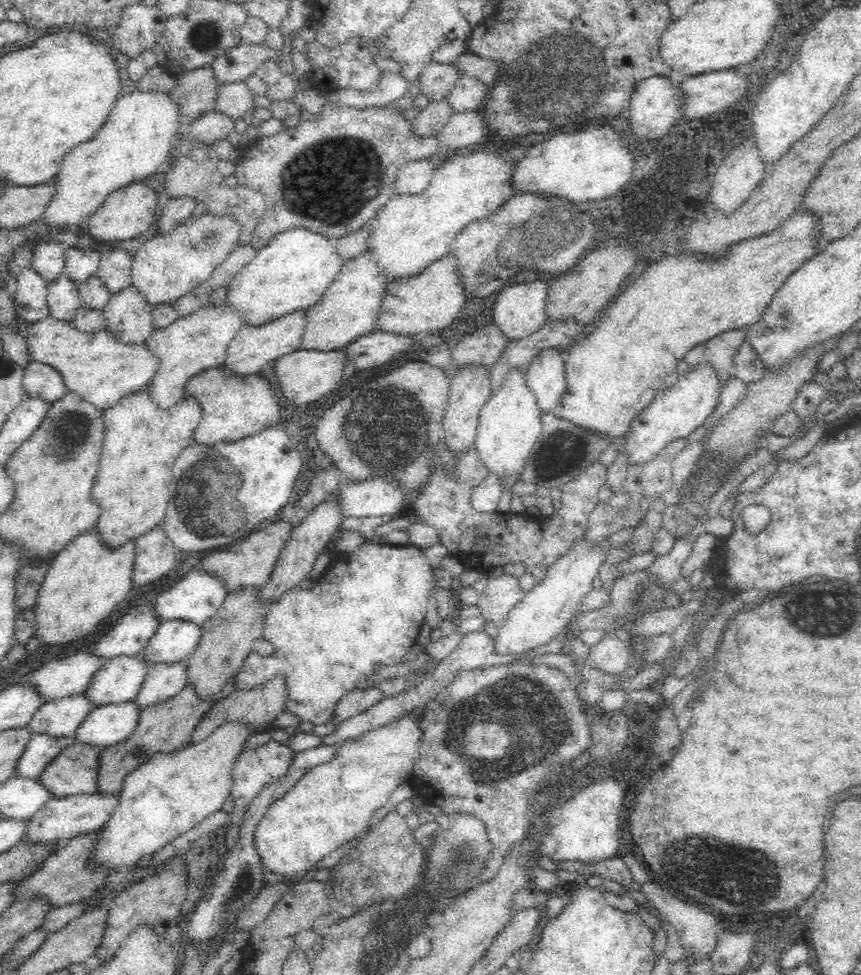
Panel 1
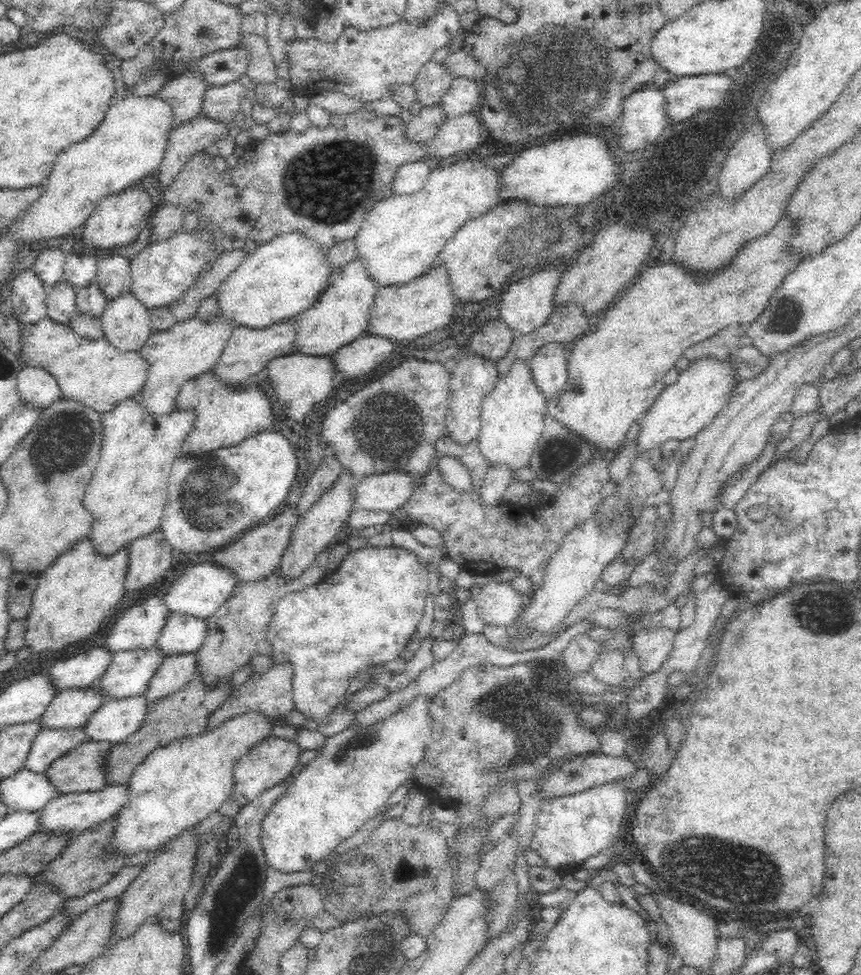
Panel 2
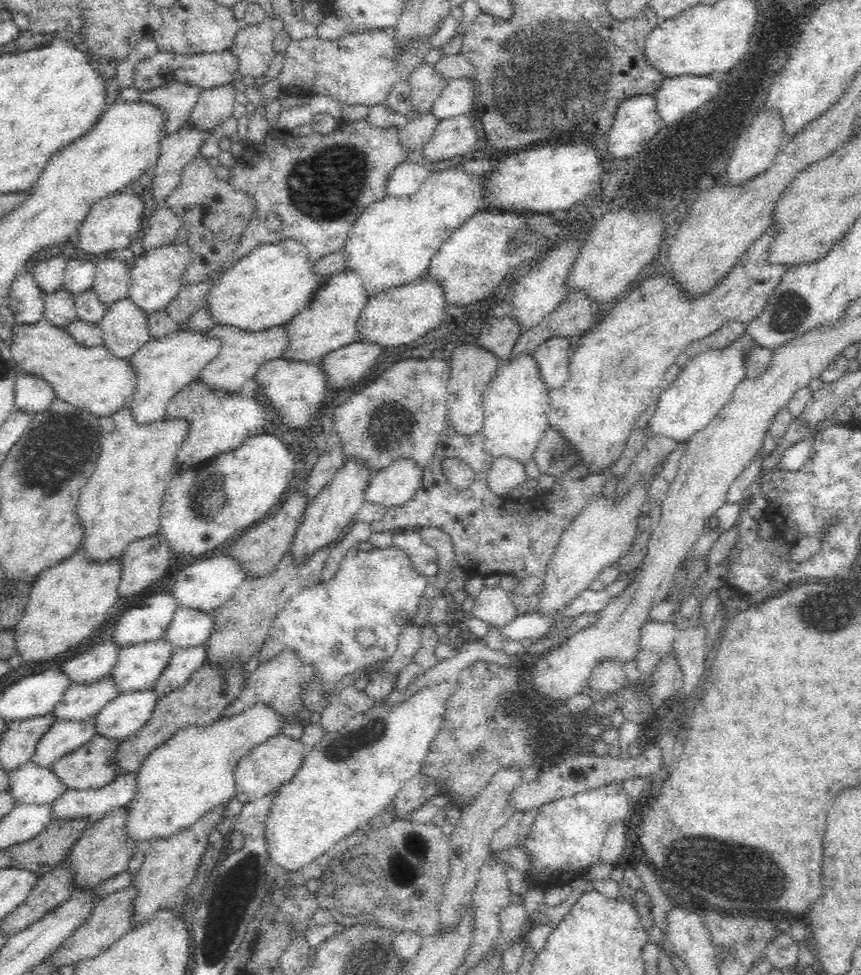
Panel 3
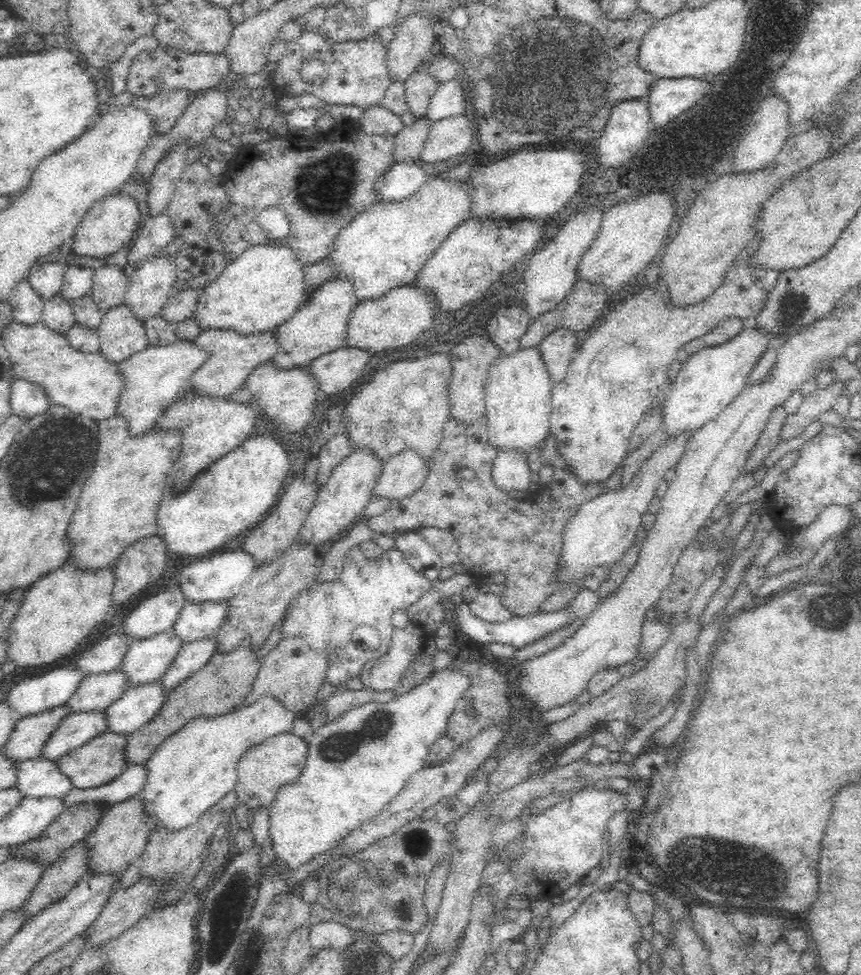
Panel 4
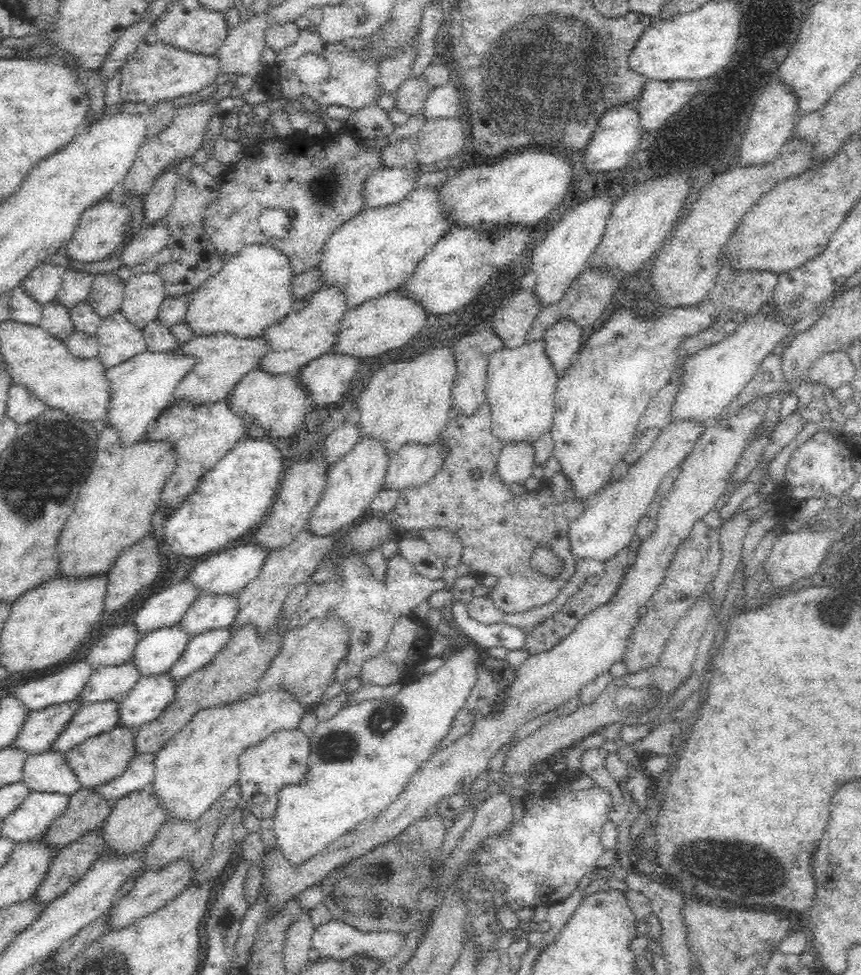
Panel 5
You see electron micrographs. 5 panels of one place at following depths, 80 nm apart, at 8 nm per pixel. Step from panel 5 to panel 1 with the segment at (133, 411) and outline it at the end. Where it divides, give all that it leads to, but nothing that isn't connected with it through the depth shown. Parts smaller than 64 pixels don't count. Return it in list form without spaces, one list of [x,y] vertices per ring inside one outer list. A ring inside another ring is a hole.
[[[208,303],[194,314],[178,317],[166,328],[154,329],[143,345],[157,358],[156,372],[146,386],[149,398],[157,410],[168,410],[176,406],[184,385],[194,375],[212,367],[220,367],[232,337],[242,325],[237,312],[232,312],[223,304],[214,306]]]

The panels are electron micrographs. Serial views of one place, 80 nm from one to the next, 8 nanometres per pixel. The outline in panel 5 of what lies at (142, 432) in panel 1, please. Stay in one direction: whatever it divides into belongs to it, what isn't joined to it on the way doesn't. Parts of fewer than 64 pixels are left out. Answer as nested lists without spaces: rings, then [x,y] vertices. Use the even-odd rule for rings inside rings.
[[[105,425],[98,427],[96,462],[53,549],[58,561],[58,580],[66,583],[106,575],[124,549],[151,534],[152,516],[177,465],[173,448],[165,442],[139,441],[130,448],[122,448],[115,430]]]

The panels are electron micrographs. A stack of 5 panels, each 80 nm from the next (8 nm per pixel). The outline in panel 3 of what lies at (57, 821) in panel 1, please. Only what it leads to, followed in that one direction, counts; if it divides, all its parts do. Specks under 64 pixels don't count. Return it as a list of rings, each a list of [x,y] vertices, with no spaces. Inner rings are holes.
[[[138,771],[121,772],[114,782],[87,790],[68,790],[52,802],[52,819],[83,817],[88,815],[96,822],[111,808],[128,805],[137,794]]]

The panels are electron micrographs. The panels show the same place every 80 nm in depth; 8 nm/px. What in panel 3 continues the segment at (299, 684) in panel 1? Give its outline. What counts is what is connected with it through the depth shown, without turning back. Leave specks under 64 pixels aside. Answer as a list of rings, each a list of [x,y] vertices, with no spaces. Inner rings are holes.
[[[354,547],[348,550],[346,558],[344,558],[334,578],[303,588],[284,604],[284,608],[280,608],[280,612],[278,612],[278,616],[276,616],[272,628],[270,628],[268,639],[264,642],[258,654],[259,661],[262,662],[276,656],[284,648],[294,648],[299,651],[306,663],[316,663],[316,680],[310,684],[310,688],[306,690],[302,699],[304,699],[304,707],[308,708],[310,712],[322,712],[330,692],[333,693],[332,689],[344,676],[350,676],[367,664],[386,660],[394,654],[397,634],[401,628],[396,624],[394,616],[398,612],[402,612],[407,616],[407,624],[413,624],[410,619],[414,618],[414,615],[418,612],[418,605],[424,592],[426,592],[424,588],[427,584],[428,578],[412,567],[412,563],[400,549],[391,547],[362,551]],[[362,628],[374,632],[376,636],[374,646],[364,647],[356,640],[356,634]]]

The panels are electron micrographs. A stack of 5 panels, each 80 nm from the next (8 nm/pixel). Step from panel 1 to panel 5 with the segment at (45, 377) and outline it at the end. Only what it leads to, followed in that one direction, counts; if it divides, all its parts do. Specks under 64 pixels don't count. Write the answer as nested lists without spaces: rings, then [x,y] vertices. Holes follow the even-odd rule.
[[[11,384],[7,394],[7,405],[5,416],[12,419],[12,422],[22,425],[40,416],[46,409],[44,403],[31,396],[25,388]]]

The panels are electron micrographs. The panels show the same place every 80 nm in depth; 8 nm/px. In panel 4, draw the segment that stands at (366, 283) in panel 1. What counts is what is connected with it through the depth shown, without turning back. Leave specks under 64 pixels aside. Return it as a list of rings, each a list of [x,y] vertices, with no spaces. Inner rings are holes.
[[[330,277],[306,296],[296,312],[280,326],[271,330],[275,338],[277,351],[267,362],[281,371],[292,371],[294,368],[306,368],[318,356],[342,348],[350,311],[356,308],[358,300],[352,294],[351,284],[347,280]]]

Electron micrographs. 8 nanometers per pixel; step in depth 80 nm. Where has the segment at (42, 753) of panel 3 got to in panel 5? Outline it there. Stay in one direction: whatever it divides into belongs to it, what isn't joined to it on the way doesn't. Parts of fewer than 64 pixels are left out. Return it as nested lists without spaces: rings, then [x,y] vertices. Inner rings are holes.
[[[116,697],[84,703],[52,747],[66,752],[85,738],[120,726],[122,704],[124,704],[124,698],[116,699]]]

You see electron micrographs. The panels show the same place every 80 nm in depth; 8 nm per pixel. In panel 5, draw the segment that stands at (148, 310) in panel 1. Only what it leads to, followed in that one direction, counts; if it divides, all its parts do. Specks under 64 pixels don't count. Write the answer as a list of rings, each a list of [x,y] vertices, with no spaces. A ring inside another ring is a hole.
[[[120,311],[101,320],[96,331],[98,356],[103,368],[112,368],[146,352],[143,331],[130,324]]]

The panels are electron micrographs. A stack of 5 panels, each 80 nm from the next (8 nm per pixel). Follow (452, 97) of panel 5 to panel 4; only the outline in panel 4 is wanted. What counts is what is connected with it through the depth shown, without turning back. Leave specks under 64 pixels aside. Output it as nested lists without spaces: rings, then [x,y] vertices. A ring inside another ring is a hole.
[[[460,77],[439,83],[428,102],[424,117],[433,121],[464,114],[465,94],[466,89]]]

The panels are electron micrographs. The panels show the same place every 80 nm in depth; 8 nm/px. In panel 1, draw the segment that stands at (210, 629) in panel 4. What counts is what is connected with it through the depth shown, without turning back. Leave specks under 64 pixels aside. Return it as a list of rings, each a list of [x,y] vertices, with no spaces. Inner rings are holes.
[[[180,619],[163,620],[154,637],[140,652],[149,664],[188,659],[202,641],[202,625]]]

